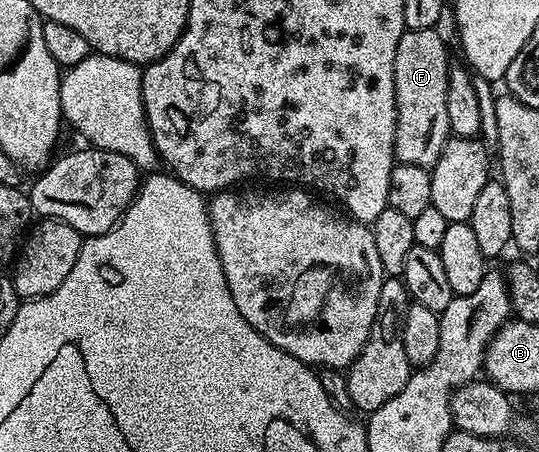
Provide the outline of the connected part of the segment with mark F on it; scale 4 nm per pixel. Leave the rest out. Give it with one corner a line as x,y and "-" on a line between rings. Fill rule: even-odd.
436,28
406,30
394,56
394,94
396,95
396,159
431,169
450,138
446,118
448,48

